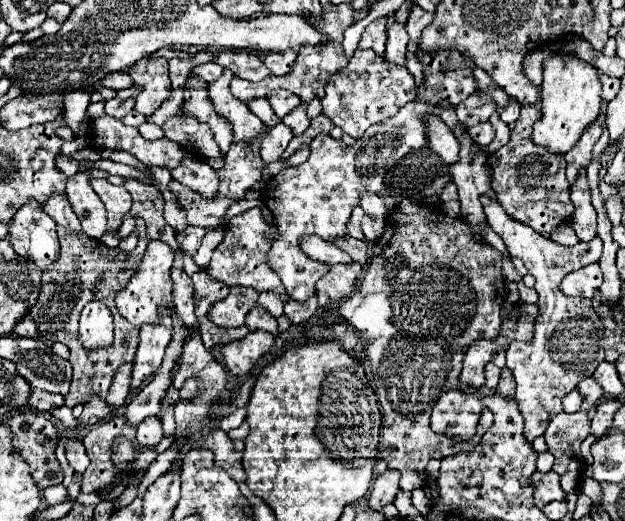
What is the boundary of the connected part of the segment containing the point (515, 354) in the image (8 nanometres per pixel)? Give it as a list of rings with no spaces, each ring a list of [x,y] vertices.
[[[481,196],[481,204],[487,214],[489,226],[503,238],[507,252],[515,258],[521,258],[529,274],[535,276],[535,290],[539,294],[539,314],[535,318],[533,338],[529,342],[511,342],[507,348],[507,368],[511,368],[517,390],[515,400],[525,418],[525,438],[533,442],[537,436],[543,436],[547,424],[553,416],[563,412],[563,396],[569,394],[583,378],[591,376],[599,362],[605,360],[603,340],[605,328],[599,320],[599,314],[593,310],[591,300],[587,298],[569,298],[559,290],[559,282],[573,270],[583,268],[591,262],[597,262],[601,256],[601,240],[593,238],[591,242],[581,242],[575,246],[555,244],[551,238],[543,238],[531,226],[519,224],[505,214],[505,208]]]

